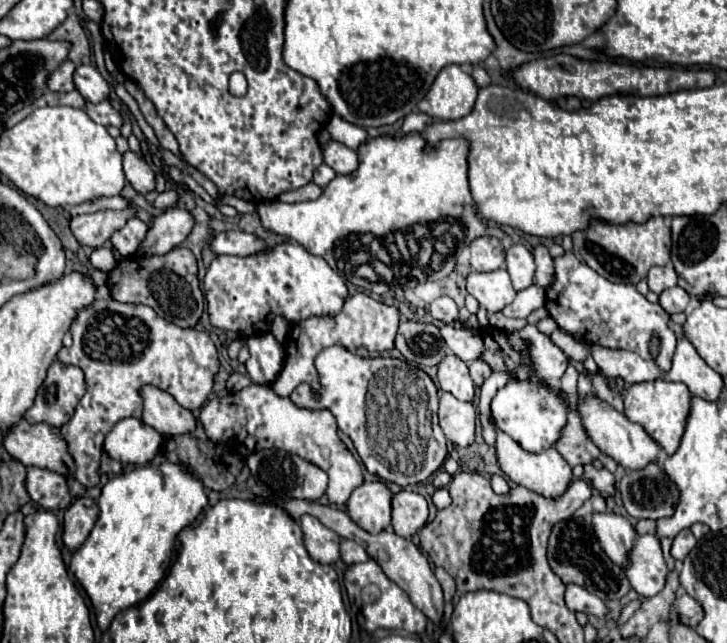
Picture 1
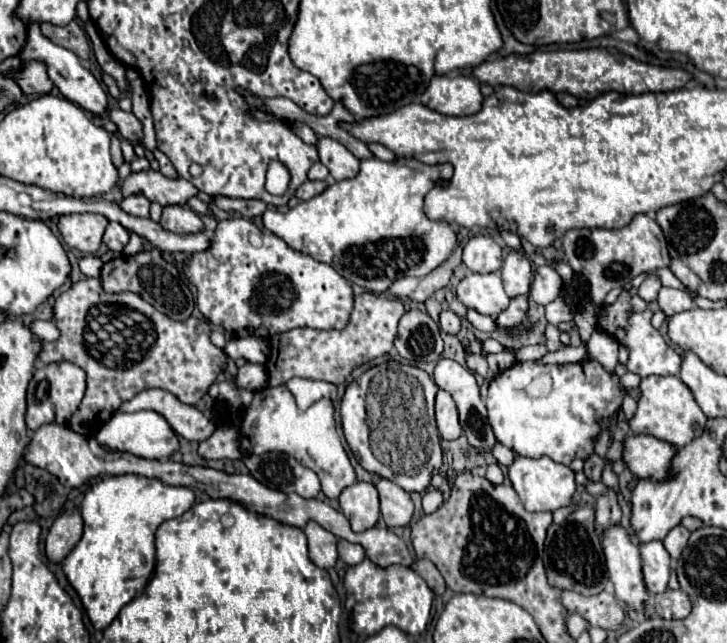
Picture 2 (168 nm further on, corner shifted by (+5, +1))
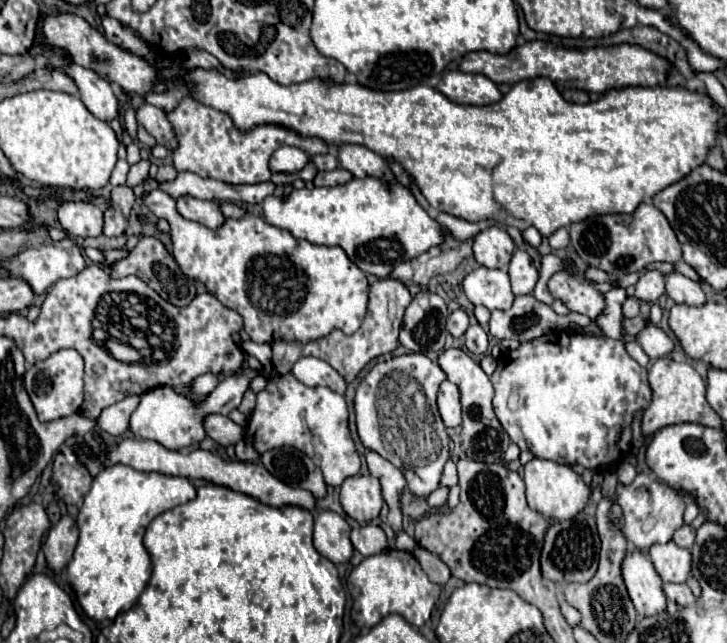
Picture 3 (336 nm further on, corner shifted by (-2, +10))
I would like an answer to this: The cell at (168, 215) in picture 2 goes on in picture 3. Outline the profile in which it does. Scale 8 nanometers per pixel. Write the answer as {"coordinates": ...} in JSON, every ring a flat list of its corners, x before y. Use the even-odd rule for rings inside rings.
{"coordinates":[[181,196,177,198,177,210,183,218,199,222,207,228,219,228,225,222,225,216,221,214,221,208,213,200,199,200,193,196]]}

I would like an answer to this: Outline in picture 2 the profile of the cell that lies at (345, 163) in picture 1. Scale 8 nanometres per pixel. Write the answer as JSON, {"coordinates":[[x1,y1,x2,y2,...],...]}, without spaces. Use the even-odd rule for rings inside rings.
{"coordinates":[[322,137,316,147,318,147,318,153,320,153,320,161,328,167,334,181,352,179,352,177,358,175,360,161,336,139]]}

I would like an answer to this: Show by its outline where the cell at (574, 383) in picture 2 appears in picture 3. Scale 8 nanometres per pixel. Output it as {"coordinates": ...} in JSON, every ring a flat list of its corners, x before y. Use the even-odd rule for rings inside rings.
{"coordinates":[[563,330,563,334,557,334,557,340,541,336,523,342,517,350,507,350,497,360,491,382,495,386,495,416,507,430,509,438,521,450,531,452,535,458,553,460,557,464,581,464,583,468,601,468,603,472,613,472,615,464,621,460,617,442,625,432,625,416,631,414,633,422,635,412,645,410,651,400,647,370,629,356,623,340,613,340,607,336,587,336,571,330]]}

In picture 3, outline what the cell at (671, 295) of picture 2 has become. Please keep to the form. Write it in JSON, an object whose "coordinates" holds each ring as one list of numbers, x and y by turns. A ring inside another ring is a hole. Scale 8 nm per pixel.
{"coordinates":[[671,274,667,278,667,294,677,302,677,304,687,304,687,306,703,306,707,302,705,292,701,286,681,274]]}

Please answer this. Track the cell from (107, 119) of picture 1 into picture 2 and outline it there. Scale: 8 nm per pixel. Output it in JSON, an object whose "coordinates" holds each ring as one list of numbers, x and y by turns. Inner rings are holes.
{"coordinates":[[110,109,106,115,118,127,118,133,124,139,128,139,132,143,142,141,142,125,140,125,140,121,132,113,126,113,122,109]]}

